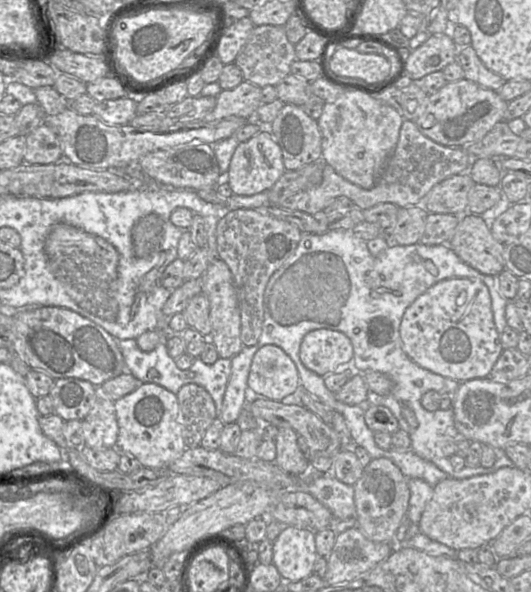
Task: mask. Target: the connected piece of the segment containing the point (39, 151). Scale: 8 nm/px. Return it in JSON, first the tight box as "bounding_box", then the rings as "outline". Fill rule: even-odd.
{"bounding_box":[24,122,63,165],"outline":[[[44,122],[25,136],[25,142],[24,162],[27,164],[46,165],[63,160],[59,137],[54,129]]]}

